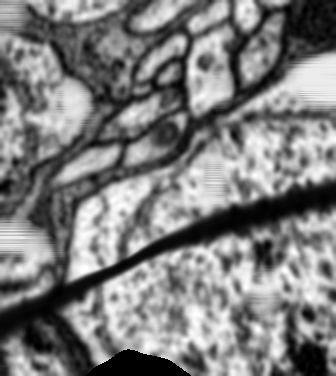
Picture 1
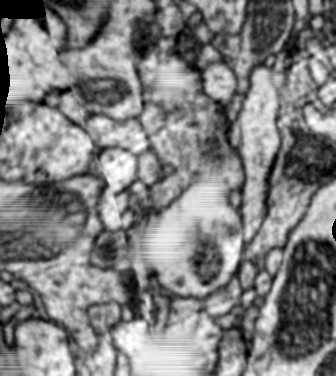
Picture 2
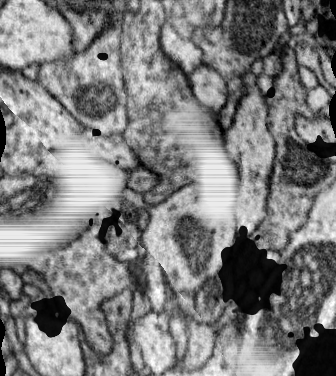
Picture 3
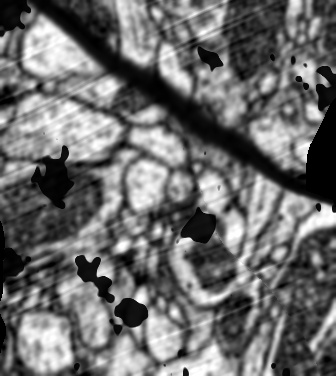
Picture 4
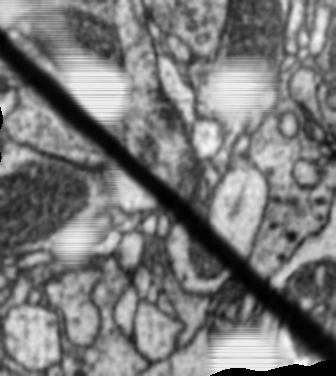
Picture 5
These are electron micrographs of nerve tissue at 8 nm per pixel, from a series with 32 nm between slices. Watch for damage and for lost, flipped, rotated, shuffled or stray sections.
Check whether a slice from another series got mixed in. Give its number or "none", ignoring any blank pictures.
1

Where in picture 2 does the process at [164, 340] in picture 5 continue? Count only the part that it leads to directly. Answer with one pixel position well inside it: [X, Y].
[132, 339]

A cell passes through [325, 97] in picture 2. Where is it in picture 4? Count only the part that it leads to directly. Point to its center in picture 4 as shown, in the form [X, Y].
[314, 113]

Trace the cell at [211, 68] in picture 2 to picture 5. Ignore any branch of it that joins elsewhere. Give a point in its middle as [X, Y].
[206, 137]

